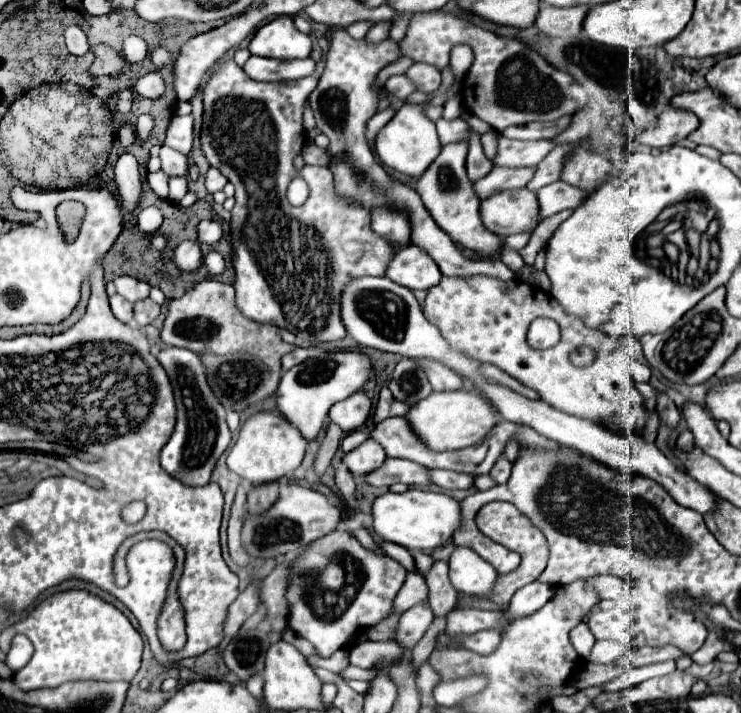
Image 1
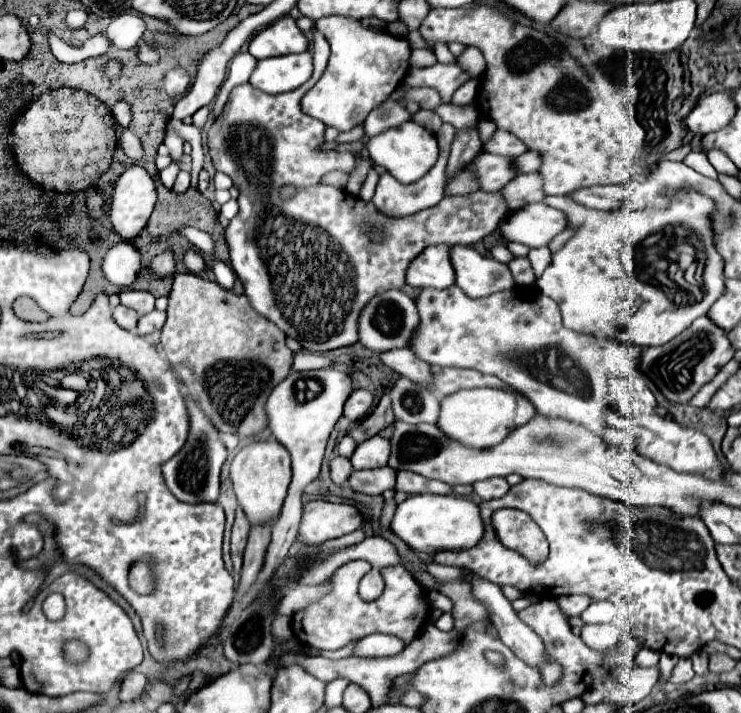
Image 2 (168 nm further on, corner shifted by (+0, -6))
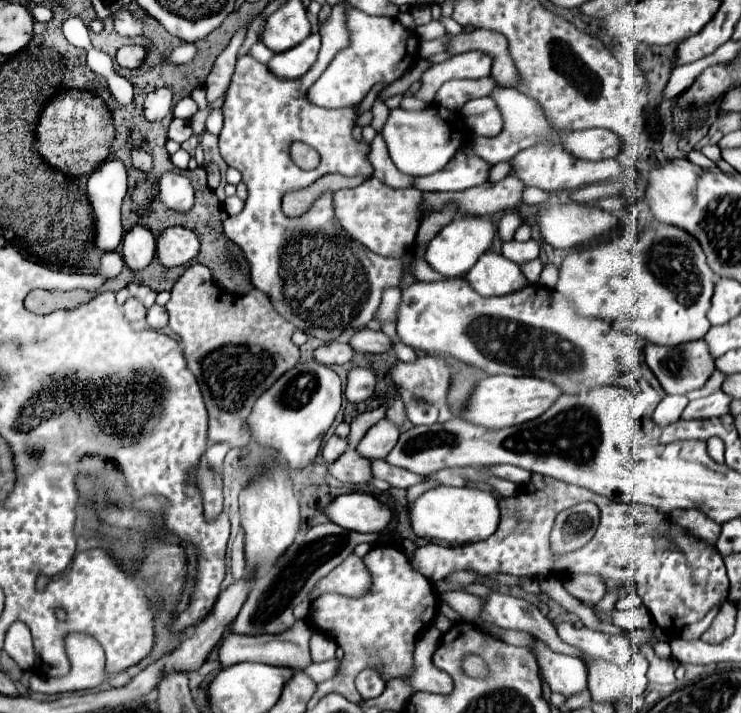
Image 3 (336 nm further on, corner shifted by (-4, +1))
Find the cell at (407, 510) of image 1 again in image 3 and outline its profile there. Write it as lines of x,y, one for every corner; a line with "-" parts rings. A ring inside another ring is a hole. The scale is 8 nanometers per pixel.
433,487
417,497
409,507
409,523
415,535
429,543
463,545
483,541
493,535
499,525
497,497
477,487

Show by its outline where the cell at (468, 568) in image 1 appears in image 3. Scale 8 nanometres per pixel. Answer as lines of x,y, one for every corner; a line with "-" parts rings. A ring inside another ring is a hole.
535,637
527,647
535,655
537,665
541,669
541,677
553,693
563,693
571,697
587,687
587,667
579,657
555,653

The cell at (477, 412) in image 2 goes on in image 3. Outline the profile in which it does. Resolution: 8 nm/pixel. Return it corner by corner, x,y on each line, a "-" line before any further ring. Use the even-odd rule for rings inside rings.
511,375
483,377
471,391
471,397
467,399
467,409
463,409
463,419
473,425
483,425
485,429
505,429
537,419
553,405
553,401
559,395
561,389
557,385
537,377
511,377

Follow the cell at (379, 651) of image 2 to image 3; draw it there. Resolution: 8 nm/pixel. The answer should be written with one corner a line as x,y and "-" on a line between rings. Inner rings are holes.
331,659
325,663
313,663
307,667
307,673
311,675
311,679
315,679
315,683
323,683
339,673
339,665
341,665
339,659

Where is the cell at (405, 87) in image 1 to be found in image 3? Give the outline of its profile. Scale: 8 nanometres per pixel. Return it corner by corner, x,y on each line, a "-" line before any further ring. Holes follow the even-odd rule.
493,77
483,79
465,79
465,81
447,81
441,85
441,89
435,95
435,105
443,105
449,111
461,109
467,101
475,97
485,97
495,87

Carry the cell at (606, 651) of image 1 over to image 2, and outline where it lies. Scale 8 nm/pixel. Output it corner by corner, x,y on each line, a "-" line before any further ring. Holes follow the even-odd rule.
585,624
581,630
581,638
589,648
607,652
619,642
619,632
611,624

